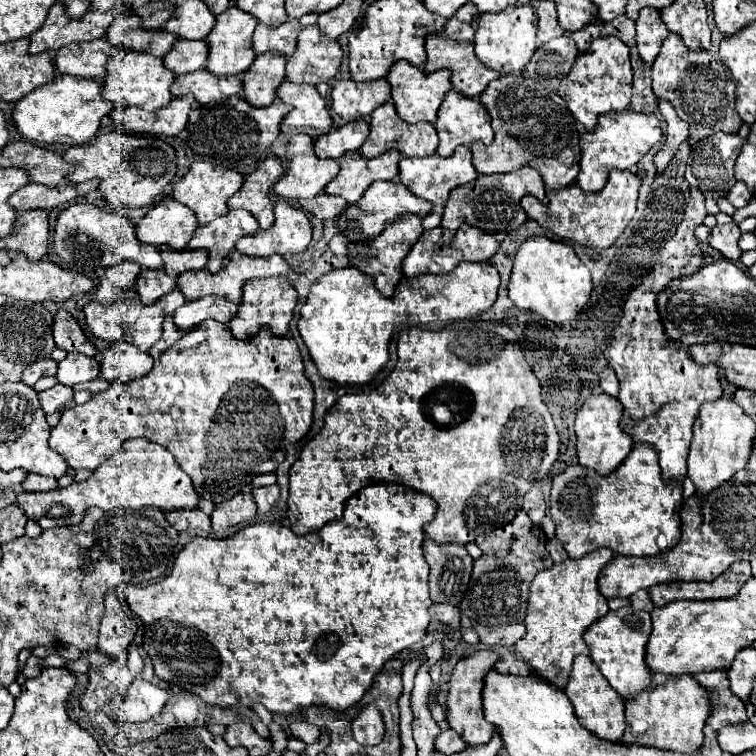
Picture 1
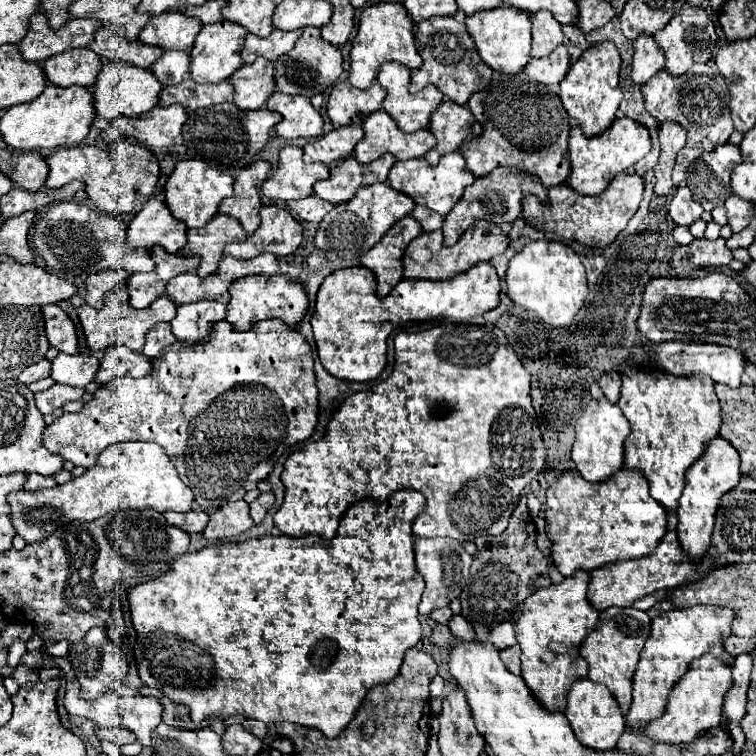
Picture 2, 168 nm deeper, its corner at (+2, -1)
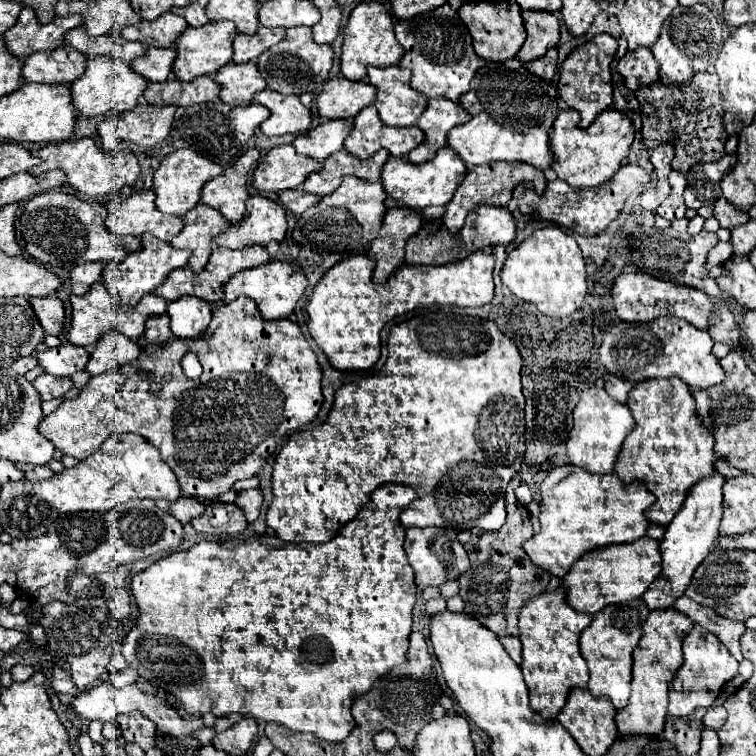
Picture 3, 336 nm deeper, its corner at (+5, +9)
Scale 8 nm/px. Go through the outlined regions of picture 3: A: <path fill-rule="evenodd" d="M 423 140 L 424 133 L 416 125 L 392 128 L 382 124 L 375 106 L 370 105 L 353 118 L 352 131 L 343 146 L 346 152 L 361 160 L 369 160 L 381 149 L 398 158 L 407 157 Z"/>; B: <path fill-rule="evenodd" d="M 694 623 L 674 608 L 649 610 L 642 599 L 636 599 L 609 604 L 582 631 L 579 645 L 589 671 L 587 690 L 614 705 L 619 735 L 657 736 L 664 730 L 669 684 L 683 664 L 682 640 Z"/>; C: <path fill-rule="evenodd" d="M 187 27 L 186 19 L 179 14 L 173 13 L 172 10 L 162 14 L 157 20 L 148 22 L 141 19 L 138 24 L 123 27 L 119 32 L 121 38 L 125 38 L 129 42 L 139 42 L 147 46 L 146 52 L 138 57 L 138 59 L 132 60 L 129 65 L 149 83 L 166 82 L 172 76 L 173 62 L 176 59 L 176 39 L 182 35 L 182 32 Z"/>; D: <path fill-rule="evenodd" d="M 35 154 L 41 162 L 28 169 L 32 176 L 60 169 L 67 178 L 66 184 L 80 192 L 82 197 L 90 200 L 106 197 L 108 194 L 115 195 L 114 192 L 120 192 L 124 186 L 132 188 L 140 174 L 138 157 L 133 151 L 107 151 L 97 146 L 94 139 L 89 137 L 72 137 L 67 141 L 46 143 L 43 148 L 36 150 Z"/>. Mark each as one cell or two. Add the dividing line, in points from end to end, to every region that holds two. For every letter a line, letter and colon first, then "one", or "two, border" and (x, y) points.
A: one
B: two, border (651, 610), (643, 622), (641, 634), (632, 651), (630, 694), (627, 704), (616, 711)
C: two, border (147, 47), (161, 47), (174, 47)
D: one

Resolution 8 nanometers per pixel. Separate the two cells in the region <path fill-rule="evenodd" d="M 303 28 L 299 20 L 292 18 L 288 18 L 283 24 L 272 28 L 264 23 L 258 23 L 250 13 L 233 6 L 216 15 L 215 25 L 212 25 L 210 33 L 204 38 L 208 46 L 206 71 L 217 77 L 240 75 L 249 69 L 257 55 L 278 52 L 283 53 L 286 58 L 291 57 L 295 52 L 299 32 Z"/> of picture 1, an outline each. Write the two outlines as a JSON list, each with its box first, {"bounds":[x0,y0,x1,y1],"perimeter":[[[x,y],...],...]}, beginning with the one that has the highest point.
[{"bounds":[204,6,257,77],"perimeter":[[[234,6],[216,15],[215,25],[212,25],[210,33],[204,38],[208,46],[206,71],[217,77],[240,75],[247,71],[256,57],[252,49],[252,35],[257,24],[250,13]]]},{"bounds":[252,18,303,58],"perimeter":[[[288,18],[275,28],[264,23],[258,23],[252,35],[252,49],[255,55],[266,52],[283,53],[286,58],[291,57],[297,45],[299,32],[303,30],[299,20]]]}]

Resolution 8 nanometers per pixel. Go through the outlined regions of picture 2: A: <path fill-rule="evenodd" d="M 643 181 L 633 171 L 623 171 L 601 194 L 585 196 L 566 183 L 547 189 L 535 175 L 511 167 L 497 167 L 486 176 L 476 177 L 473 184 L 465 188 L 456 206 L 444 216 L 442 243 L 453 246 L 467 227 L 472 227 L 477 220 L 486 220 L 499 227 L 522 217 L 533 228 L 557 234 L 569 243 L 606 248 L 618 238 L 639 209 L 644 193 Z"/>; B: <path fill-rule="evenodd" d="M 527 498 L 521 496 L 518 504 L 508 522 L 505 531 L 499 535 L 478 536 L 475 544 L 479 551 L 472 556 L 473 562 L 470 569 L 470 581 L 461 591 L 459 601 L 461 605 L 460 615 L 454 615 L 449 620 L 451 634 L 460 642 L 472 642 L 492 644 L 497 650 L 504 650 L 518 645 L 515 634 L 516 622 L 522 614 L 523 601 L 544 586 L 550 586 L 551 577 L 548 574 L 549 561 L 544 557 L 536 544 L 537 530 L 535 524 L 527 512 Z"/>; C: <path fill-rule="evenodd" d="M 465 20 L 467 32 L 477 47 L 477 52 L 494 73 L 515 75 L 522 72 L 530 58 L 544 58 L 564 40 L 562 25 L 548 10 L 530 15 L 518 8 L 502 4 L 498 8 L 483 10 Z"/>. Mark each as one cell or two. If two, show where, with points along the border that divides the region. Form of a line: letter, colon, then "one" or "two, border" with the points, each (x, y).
A: two, border (548, 189), (546, 204), (533, 194), (528, 194), (521, 201), (522, 216)
B: two, border (460, 615), (473, 628), (476, 640)
C: two, border (531, 15), (531, 48), (529, 53), (531, 57)

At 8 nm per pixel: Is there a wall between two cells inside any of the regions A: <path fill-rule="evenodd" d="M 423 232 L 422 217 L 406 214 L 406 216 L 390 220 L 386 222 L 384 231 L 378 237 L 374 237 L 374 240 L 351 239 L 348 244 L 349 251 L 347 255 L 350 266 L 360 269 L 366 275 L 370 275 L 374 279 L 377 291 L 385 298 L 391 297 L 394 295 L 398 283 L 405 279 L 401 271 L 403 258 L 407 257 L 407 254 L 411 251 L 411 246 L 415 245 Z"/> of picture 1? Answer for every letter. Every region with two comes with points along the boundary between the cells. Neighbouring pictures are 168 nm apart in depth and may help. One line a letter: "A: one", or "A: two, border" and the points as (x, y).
A: one

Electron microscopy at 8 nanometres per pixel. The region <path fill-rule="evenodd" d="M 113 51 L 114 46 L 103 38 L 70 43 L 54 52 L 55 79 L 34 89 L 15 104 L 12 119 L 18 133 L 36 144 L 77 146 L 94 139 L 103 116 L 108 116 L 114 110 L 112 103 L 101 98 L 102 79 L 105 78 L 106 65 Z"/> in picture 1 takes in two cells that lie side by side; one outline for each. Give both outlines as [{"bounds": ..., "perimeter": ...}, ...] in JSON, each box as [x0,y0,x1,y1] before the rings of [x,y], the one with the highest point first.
[{"bounds":[53,38,114,82],"perimeter":[[[105,38],[91,42],[70,43],[53,53],[56,74],[92,79],[102,82],[106,75],[106,65],[114,46]]]},{"bounds":[12,74,114,146],"perimeter":[[[56,74],[55,79],[31,91],[17,101],[12,112],[18,133],[36,144],[62,144],[77,146],[96,137],[101,119],[114,110],[112,103],[101,98],[102,82]]]}]

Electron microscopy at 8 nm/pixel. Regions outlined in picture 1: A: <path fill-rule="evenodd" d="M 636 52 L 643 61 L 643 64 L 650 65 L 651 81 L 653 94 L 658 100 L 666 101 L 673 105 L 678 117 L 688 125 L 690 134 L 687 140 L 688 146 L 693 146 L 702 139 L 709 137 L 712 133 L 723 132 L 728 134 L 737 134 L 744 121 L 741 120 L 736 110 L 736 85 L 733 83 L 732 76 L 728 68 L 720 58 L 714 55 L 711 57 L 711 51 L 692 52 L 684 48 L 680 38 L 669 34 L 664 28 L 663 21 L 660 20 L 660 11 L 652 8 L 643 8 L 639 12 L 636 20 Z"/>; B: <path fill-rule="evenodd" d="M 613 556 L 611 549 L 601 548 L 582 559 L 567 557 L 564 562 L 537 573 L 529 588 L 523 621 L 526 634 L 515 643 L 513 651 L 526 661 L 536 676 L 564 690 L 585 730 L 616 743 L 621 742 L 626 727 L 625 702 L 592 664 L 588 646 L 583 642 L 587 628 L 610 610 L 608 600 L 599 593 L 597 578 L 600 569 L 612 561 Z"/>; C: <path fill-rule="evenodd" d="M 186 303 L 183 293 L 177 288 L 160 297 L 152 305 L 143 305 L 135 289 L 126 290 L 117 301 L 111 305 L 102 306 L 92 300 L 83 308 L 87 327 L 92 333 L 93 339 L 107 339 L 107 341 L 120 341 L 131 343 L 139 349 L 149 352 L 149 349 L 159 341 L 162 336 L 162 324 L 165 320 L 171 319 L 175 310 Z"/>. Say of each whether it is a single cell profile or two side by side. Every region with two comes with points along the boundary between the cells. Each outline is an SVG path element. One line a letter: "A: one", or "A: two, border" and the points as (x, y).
A: two, border (670, 34), (659, 46), (651, 66)
B: two, border (588, 655), (579, 654), (572, 661), (571, 670), (564, 689)
C: one

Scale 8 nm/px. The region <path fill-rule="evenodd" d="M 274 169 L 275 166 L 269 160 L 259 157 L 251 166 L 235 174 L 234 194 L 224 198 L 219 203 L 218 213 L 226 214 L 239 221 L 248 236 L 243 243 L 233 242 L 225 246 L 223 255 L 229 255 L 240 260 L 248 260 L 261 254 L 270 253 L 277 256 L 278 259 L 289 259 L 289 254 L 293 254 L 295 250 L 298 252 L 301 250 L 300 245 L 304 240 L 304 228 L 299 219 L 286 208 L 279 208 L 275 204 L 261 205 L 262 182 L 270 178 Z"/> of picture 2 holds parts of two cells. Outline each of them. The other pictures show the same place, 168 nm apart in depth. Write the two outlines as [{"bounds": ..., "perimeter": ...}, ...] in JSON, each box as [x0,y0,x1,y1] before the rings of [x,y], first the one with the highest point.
[{"bounds":[218,158,275,235],"perimeter":[[[257,158],[251,166],[235,174],[234,194],[219,203],[218,213],[239,221],[247,235],[253,234],[260,225],[261,185],[270,178],[274,169],[275,166],[269,160]]]},{"bounds":[223,204,304,260],"perimeter":[[[271,204],[262,206],[259,215],[261,222],[257,230],[249,234],[245,242],[225,246],[223,255],[248,260],[270,253],[278,259],[289,259],[289,254],[301,250],[304,228],[294,214]]]}]

